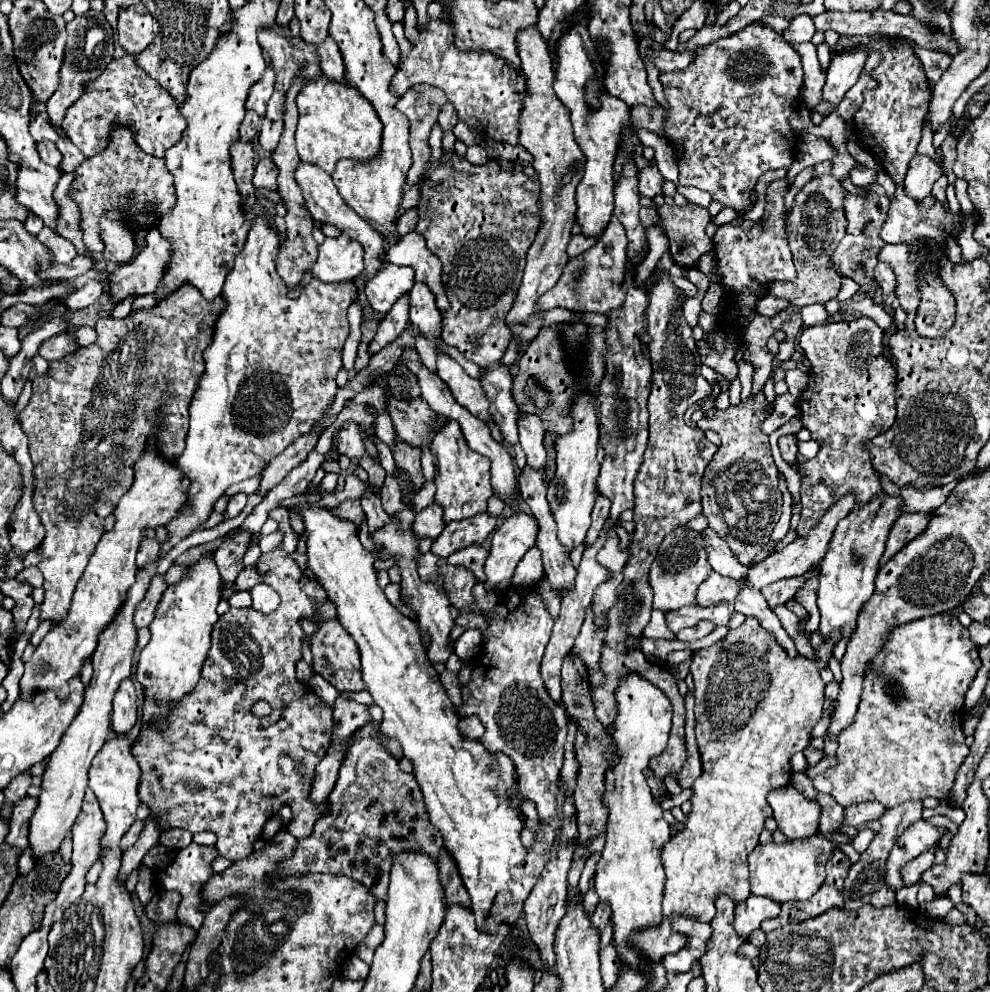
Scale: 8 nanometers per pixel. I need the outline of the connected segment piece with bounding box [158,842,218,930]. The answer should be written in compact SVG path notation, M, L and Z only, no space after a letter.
M190 844L188 848L184 850L178 850L178 856L176 856L176 864L172 864L170 868L166 868L166 872L162 872L158 876L158 882L162 886L162 890L176 890L182 894L182 902L178 906L178 920L182 924L188 924L192 926L194 930L198 930L202 926L202 920L206 916L206 912L200 912L198 906L200 906L200 892L202 892L202 884L212 876L212 860L216 858L216 848L214 846L198 846L198 844Z

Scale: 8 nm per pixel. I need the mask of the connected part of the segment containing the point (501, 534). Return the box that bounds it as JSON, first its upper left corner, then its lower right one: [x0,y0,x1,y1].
[484,512,538,590]

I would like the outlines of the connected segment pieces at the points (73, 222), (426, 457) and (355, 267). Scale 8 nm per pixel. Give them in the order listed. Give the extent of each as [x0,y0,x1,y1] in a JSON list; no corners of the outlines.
[[54,174,102,262],[422,448,434,480],[310,234,364,282]]

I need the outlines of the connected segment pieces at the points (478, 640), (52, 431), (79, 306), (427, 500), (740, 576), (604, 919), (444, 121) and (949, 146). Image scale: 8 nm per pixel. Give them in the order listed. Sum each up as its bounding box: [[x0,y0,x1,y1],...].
[[454,630,482,661],[20,284,222,622],[64,280,102,312],[408,482,434,512],[704,528,748,580],[592,902,610,932],[438,104,458,130],[941,135,957,170]]

